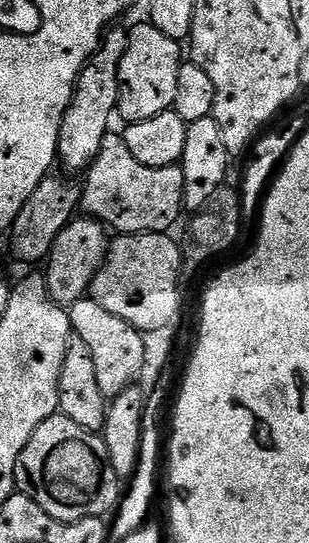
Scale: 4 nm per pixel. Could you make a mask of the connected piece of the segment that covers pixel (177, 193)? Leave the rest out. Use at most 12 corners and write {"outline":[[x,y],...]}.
{"outline":[[112,130],[80,208],[118,234],[169,233],[184,212],[181,167],[132,158]]}

